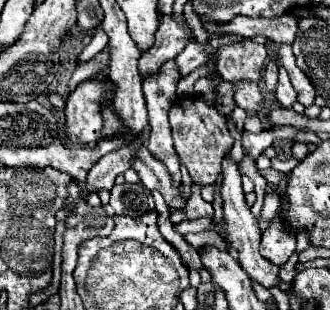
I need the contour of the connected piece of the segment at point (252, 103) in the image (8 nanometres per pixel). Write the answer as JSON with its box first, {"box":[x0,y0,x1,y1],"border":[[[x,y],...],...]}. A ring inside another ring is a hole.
{"box":[232,80,262,114],"border":[[[238,80],[238,82],[232,82],[232,86],[234,86],[234,102],[238,106],[242,106],[248,114],[250,112],[256,112],[260,108],[262,94],[260,94],[256,82]]]}

